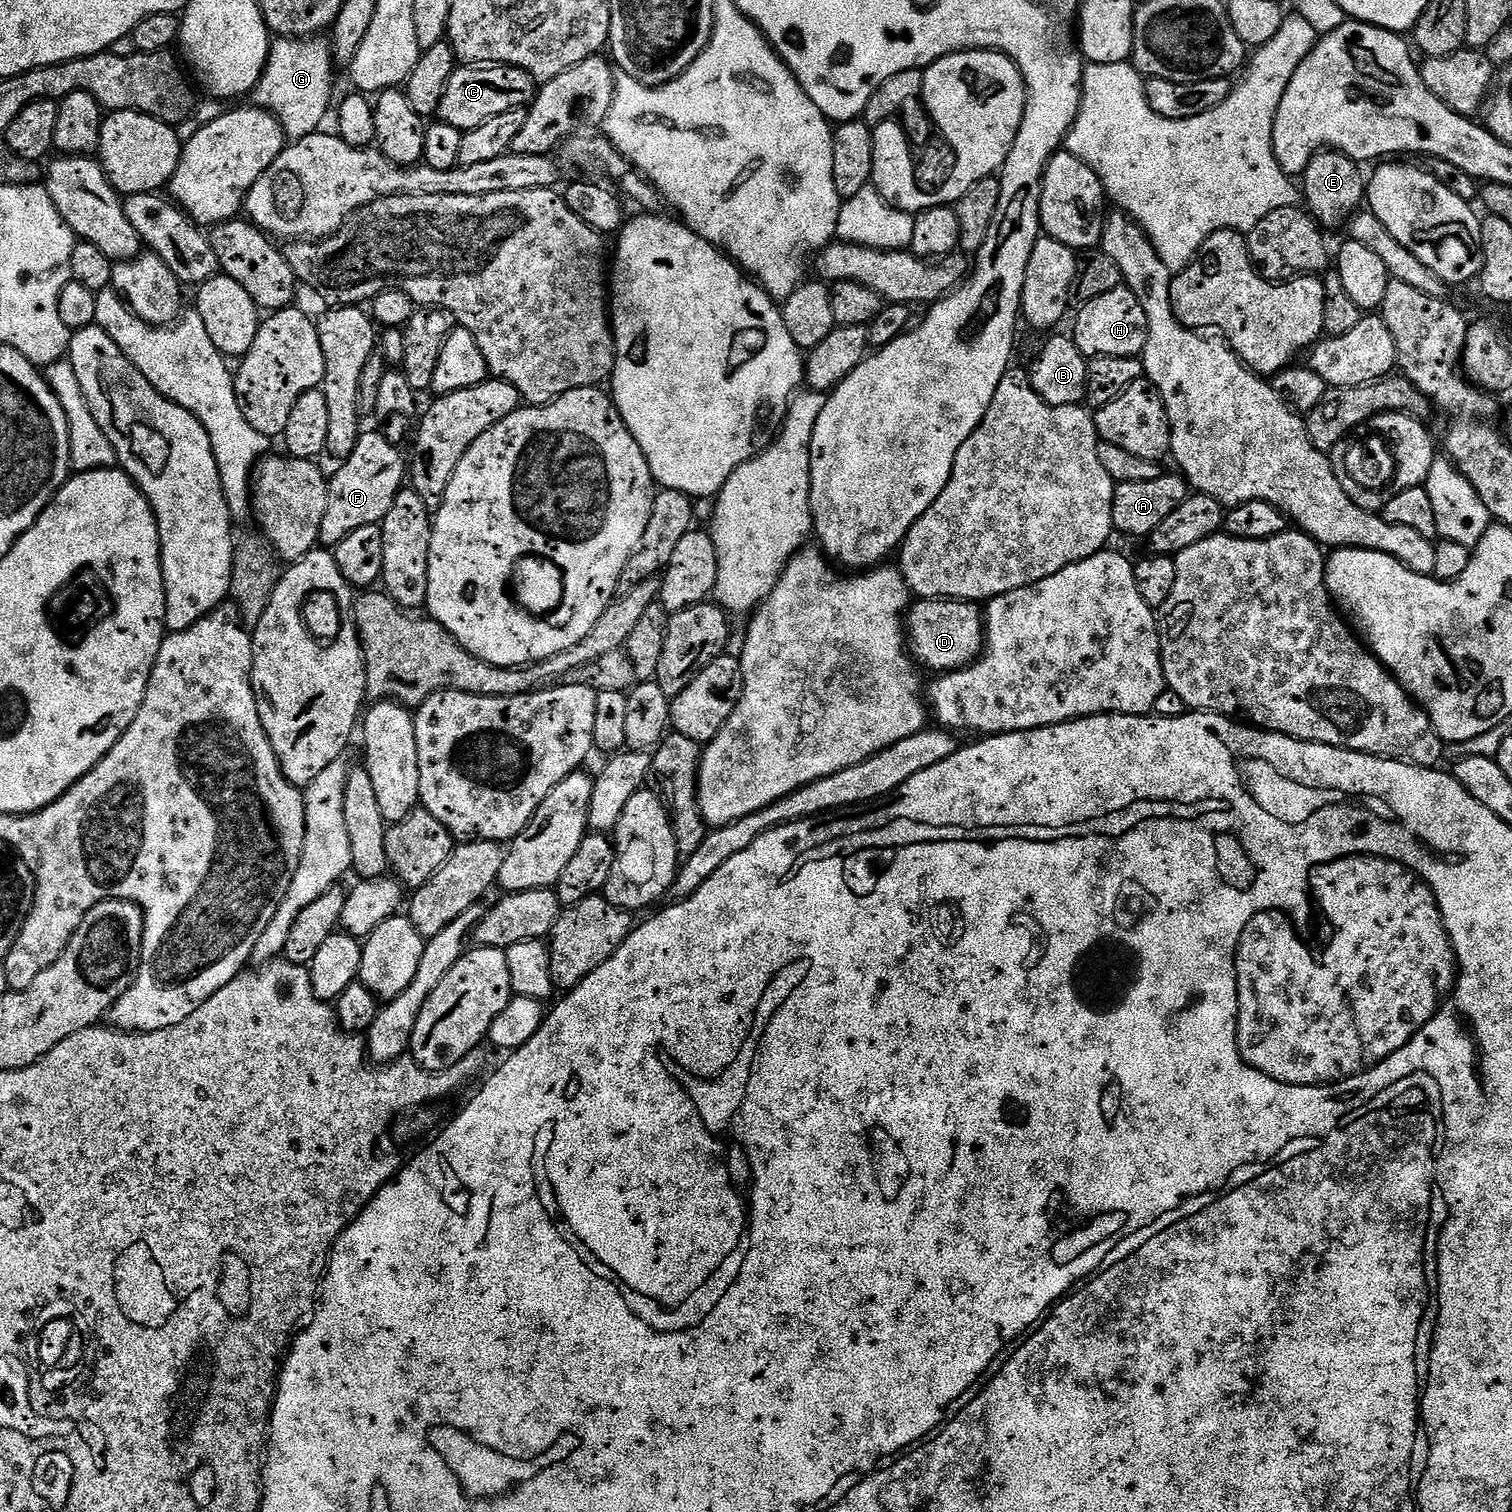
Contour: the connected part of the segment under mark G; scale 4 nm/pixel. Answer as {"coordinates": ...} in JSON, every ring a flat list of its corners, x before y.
{"coordinates":[[276,38,268,51,268,64,250,94,255,107,265,108,278,118,285,137,300,140,321,127,332,104,334,61,329,41,324,38]]}

